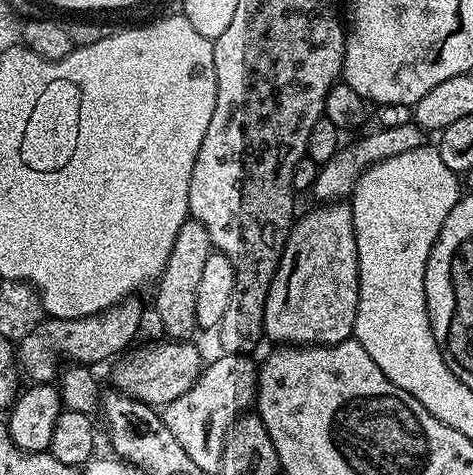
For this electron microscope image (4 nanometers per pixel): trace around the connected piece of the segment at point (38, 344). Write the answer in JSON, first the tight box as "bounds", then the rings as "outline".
{"bounds":[27,299,143,384],"outline":[[[125,299],[95,316],[75,320],[48,317],[43,319],[42,323],[41,321],[36,323],[30,334],[27,334],[29,338],[29,369],[27,370],[33,370],[33,374],[37,376],[37,384],[47,384],[54,379],[55,371],[58,369],[57,357],[67,358],[66,361],[78,365],[95,366],[97,362],[124,353],[133,344],[131,342],[141,326],[143,310],[137,300]]]}

